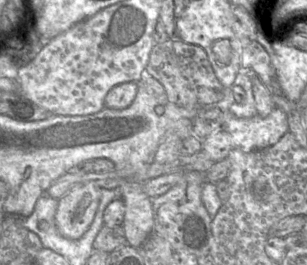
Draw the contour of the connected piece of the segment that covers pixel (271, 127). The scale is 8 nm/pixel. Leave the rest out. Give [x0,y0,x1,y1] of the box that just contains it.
[223,107,288,150]

